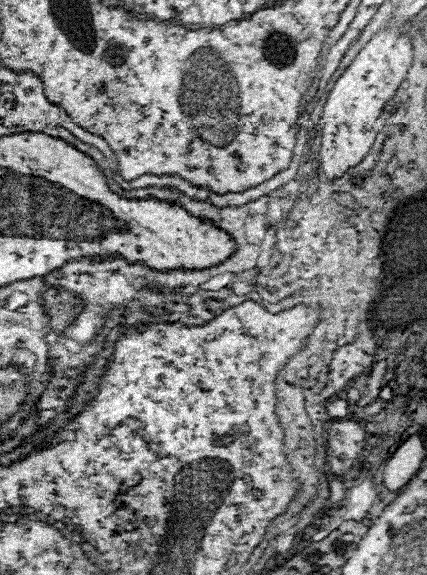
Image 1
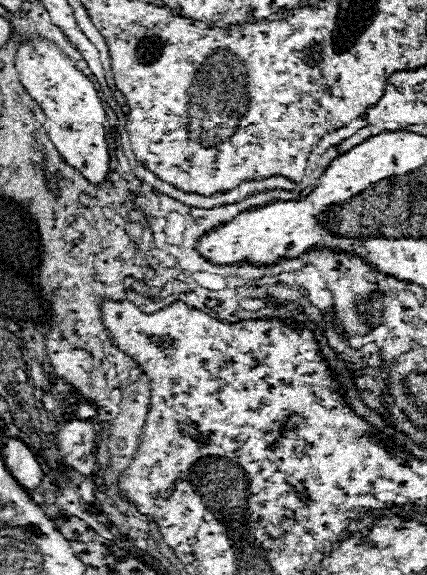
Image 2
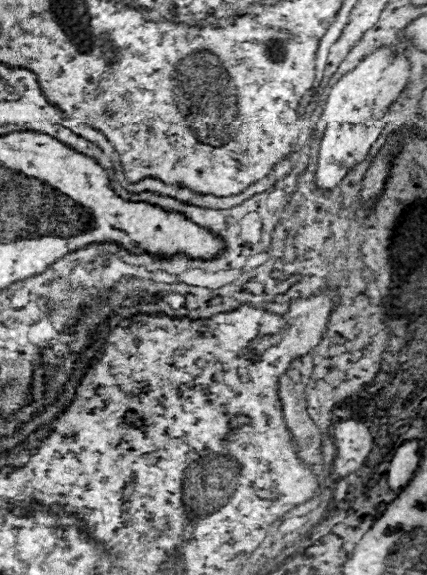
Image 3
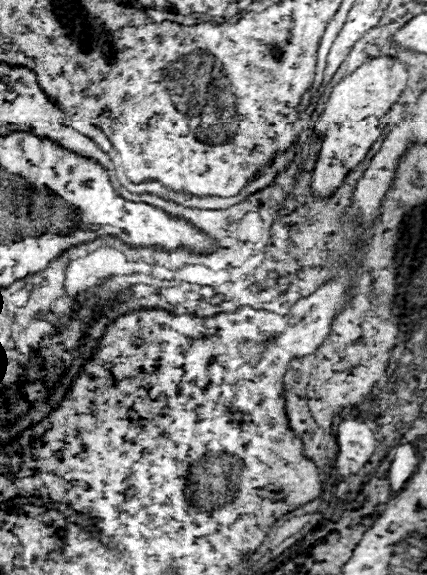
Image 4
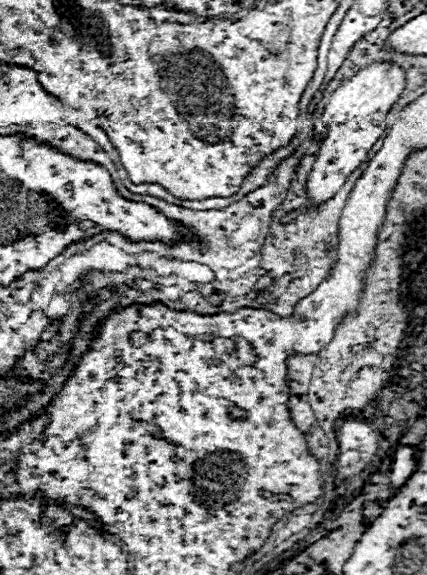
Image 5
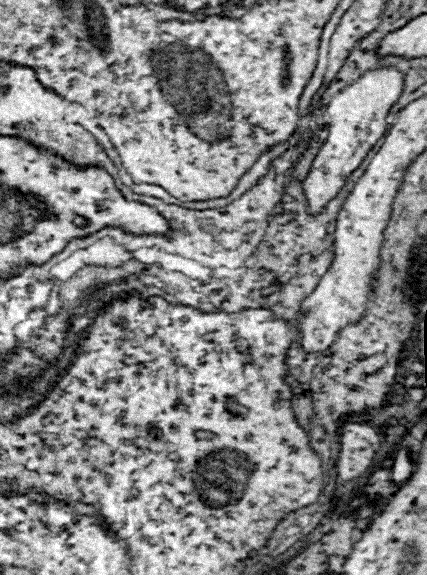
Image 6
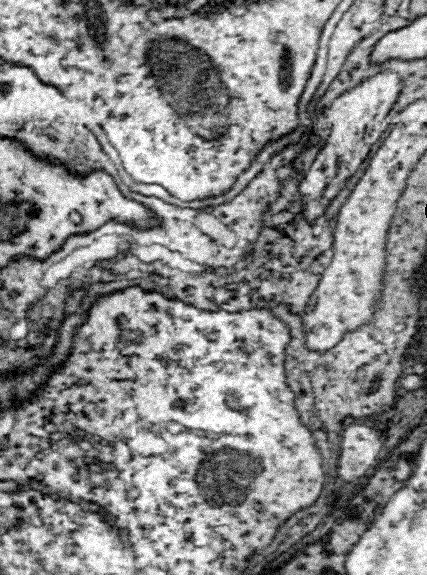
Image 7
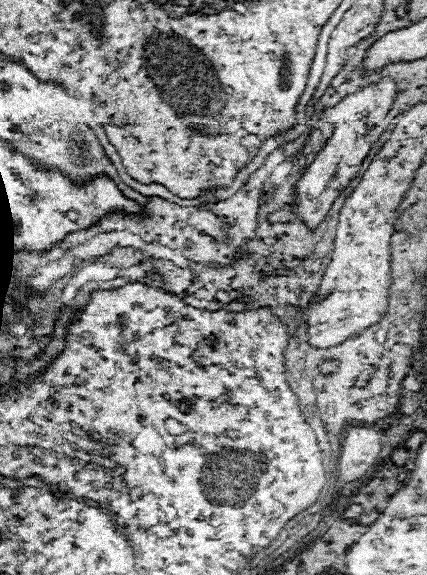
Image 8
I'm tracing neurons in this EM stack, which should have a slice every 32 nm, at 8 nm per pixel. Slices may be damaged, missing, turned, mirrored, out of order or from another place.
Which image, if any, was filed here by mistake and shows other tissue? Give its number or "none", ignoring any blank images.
none

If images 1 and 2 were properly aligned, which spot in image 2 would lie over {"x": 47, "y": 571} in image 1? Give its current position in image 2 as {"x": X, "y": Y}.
{"x": 379, "y": 571}

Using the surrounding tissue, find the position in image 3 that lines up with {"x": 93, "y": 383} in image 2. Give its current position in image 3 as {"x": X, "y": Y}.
{"x": 333, "y": 383}

